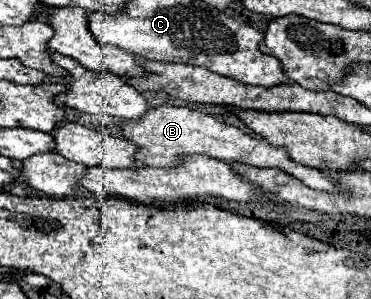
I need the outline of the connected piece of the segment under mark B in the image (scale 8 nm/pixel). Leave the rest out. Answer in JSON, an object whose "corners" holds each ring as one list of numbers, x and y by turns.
{"corners":[[168,105,152,107,148,111,148,115,142,115,140,119,124,121,120,125,120,131,122,131,124,139,128,139,136,145,136,149,138,149,136,161,140,161,142,165,174,167,180,157,200,153,200,155,208,155,214,159,238,161,238,163,254,165,254,167,278,167,284,173,294,175,296,179,300,179,304,185,308,185,312,189,336,191,336,183,330,175,326,175,318,169,312,169,312,167,292,163,292,159,288,159,288,153,284,149,270,147,270,143,264,143,264,139,260,139,258,135,246,135,238,127,220,123,214,117,194,111,194,109,188,109,188,107,168,107]]}

